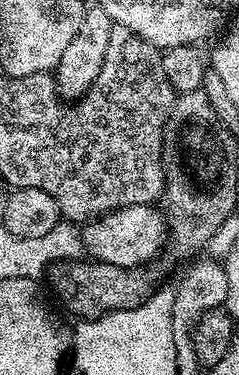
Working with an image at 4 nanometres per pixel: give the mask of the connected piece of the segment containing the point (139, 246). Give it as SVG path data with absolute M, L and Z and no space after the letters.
M133 204L127 208L115 208L101 218L89 221L86 229L81 229L83 249L94 260L121 268L141 268L149 265L149 260L168 244L168 220L157 212L157 207L149 204Z

